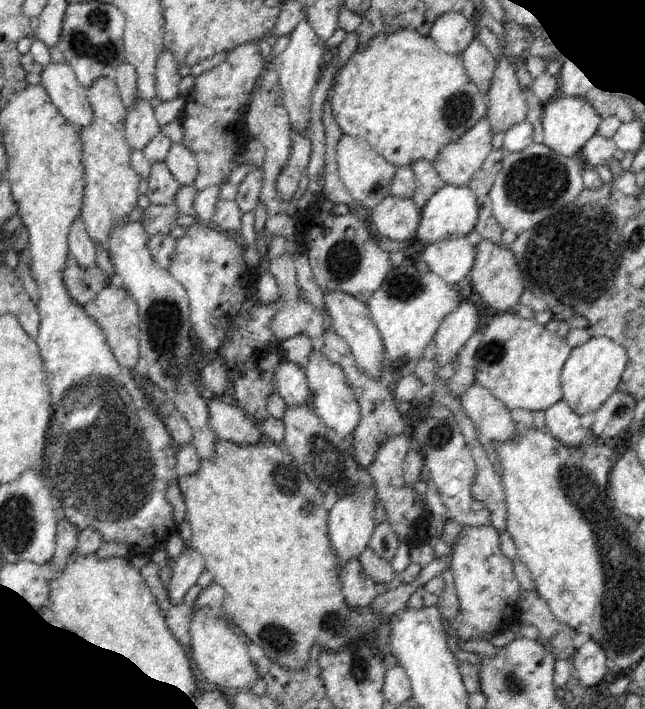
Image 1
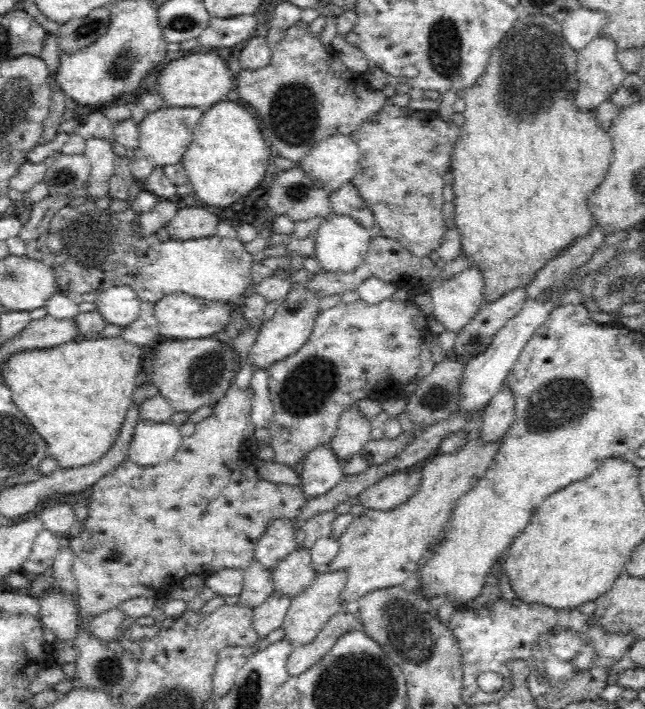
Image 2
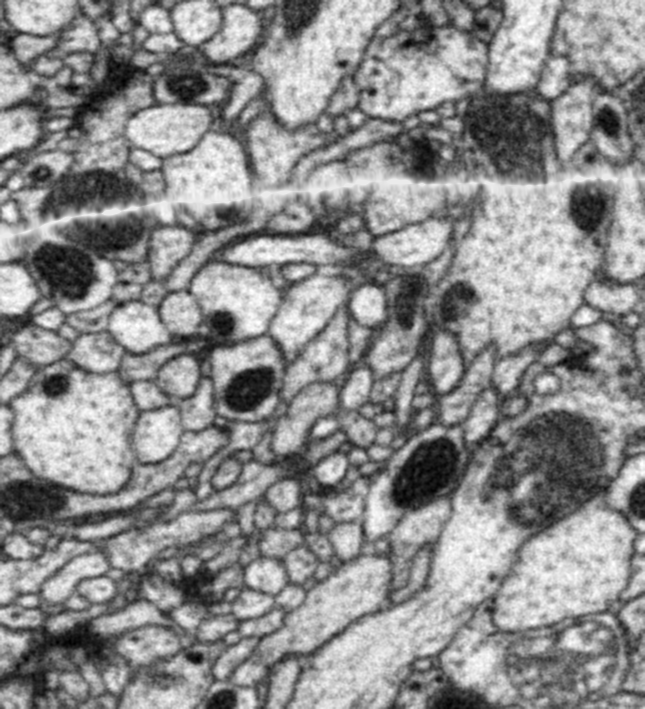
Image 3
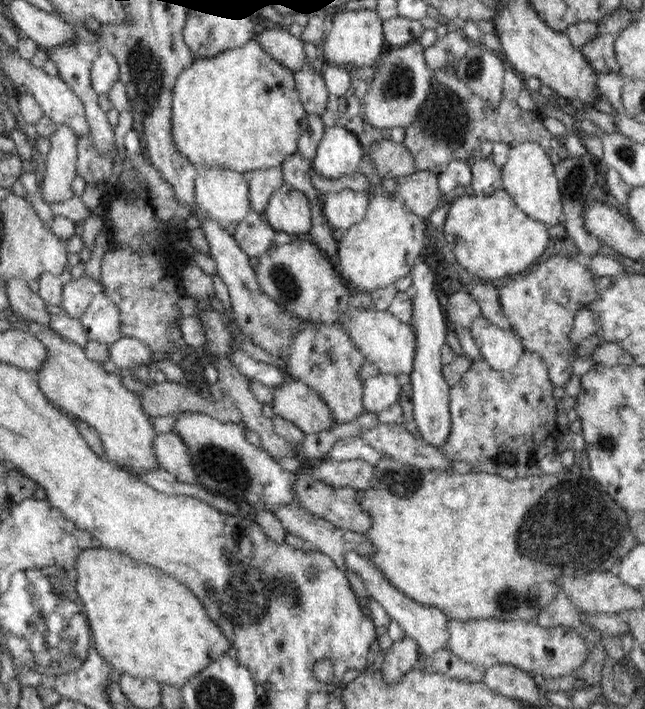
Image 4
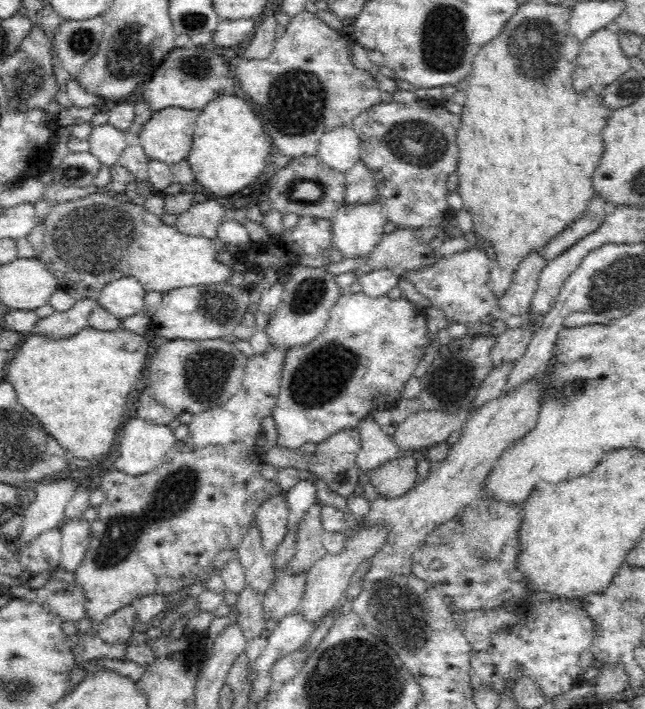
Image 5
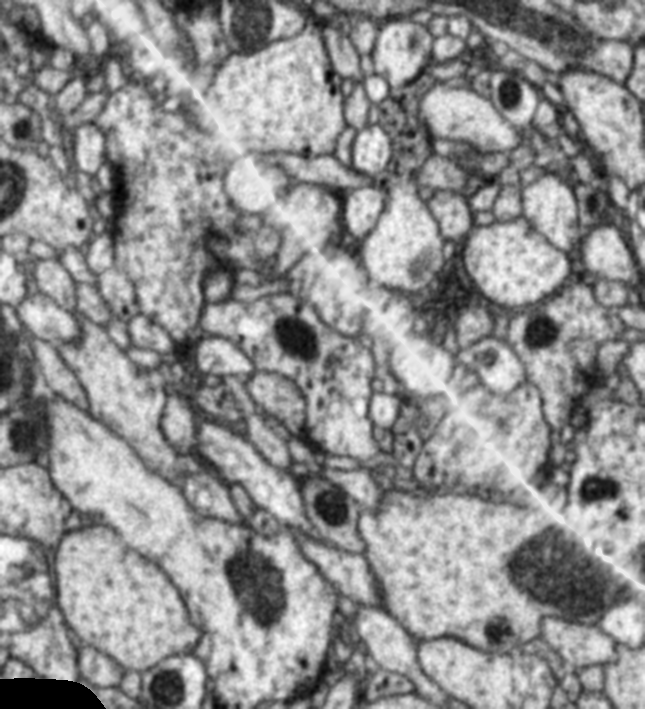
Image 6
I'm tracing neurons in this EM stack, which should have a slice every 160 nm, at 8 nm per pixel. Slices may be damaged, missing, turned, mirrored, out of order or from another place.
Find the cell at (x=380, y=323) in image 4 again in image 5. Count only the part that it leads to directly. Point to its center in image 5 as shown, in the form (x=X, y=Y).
(x=358, y=229)

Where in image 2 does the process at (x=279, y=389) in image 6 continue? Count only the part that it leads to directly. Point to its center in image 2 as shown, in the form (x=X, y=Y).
(x=354, y=432)

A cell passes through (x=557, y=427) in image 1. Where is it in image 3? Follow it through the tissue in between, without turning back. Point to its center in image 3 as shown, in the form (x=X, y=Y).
(x=245, y=91)

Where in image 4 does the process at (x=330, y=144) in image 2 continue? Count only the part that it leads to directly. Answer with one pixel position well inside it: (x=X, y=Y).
(x=500, y=349)

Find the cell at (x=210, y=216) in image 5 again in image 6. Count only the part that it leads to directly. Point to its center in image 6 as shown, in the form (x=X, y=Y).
(x=455, y=219)

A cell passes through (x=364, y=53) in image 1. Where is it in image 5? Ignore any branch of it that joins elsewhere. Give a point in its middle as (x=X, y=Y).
(x=78, y=387)

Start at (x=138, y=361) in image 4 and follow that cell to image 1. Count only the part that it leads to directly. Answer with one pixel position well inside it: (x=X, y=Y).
(x=162, y=187)

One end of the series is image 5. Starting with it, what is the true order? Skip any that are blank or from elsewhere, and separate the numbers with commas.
5, 2, 6, 4, 3, 1

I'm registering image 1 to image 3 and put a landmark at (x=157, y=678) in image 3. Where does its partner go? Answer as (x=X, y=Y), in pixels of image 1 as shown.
(x=163, y=23)

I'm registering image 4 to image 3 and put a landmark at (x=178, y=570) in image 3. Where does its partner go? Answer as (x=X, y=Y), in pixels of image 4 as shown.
(x=92, y=225)

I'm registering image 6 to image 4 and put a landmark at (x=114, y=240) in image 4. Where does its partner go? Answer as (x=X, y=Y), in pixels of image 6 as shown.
(x=137, y=214)

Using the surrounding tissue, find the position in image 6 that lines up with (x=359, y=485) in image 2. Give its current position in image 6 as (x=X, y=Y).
(x=194, y=388)

